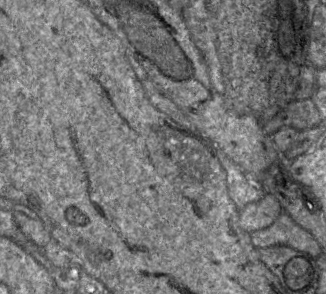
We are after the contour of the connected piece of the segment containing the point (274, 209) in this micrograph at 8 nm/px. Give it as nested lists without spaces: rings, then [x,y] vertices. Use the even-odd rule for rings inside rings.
[[[265,193],[259,201],[248,203],[239,210],[238,224],[241,229],[251,233],[271,225],[282,212],[278,200]]]

